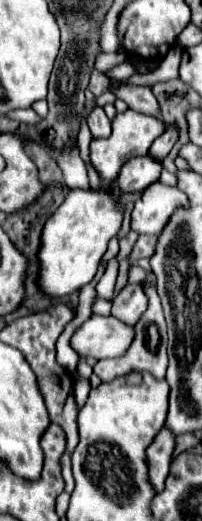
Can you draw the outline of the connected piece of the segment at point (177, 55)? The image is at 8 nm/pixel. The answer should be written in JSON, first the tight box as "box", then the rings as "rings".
{"box":[126,46,182,86],"rings":[[[172,46],[170,54],[166,54],[166,58],[160,62],[160,66],[150,72],[148,76],[140,76],[134,74],[126,80],[126,84],[144,84],[144,86],[154,86],[158,82],[168,82],[178,78],[178,68],[180,68],[180,58],[182,58],[182,46]]]}

